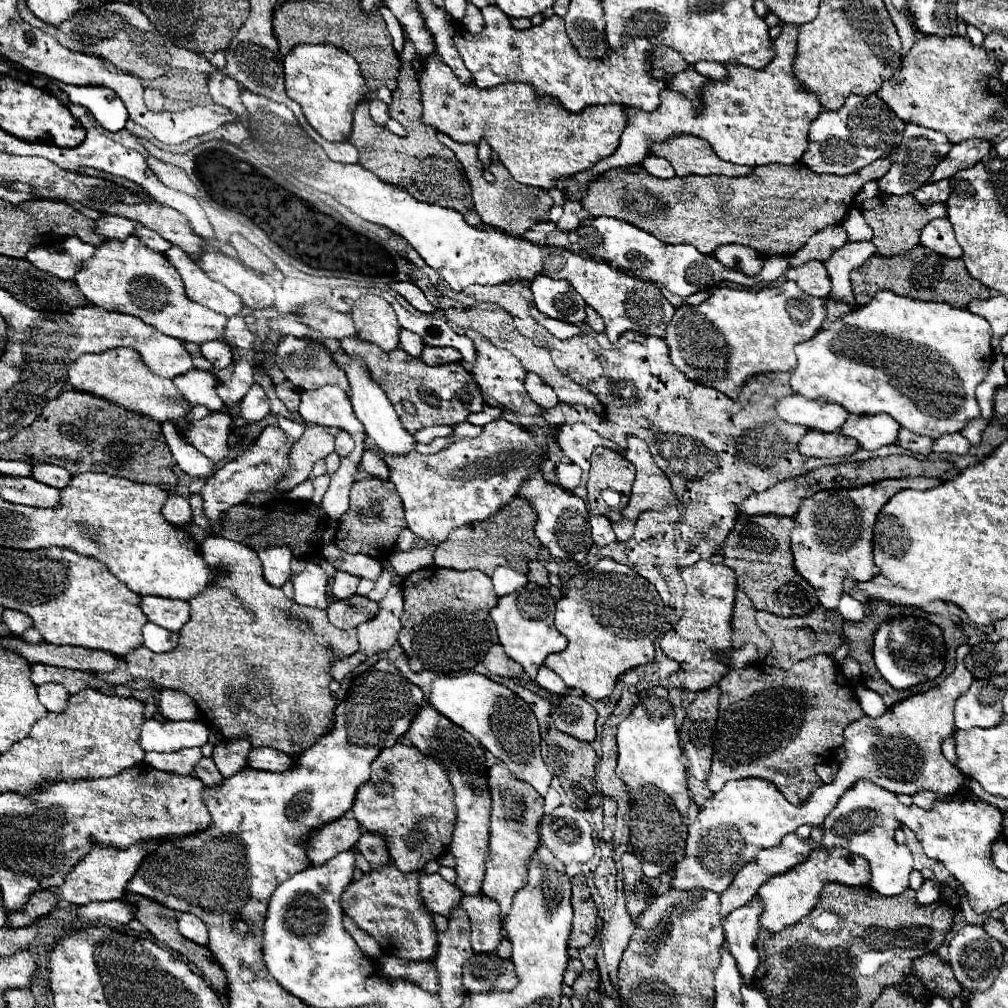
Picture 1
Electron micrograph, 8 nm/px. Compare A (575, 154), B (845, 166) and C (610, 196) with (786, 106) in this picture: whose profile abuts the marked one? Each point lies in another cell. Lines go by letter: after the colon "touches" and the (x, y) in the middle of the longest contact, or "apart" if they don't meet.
A: touches (619, 140)
B: touches (806, 134)
C: touches (776, 162)

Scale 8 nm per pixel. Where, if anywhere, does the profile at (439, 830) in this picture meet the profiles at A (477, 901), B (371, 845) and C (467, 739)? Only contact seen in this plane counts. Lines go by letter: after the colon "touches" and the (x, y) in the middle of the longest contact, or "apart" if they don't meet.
A: apart
B: touches (382, 842)
C: touches (449, 781)

